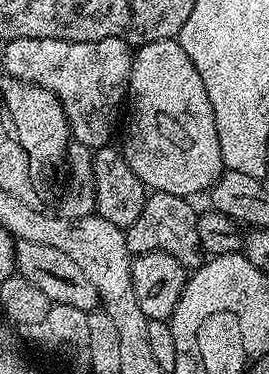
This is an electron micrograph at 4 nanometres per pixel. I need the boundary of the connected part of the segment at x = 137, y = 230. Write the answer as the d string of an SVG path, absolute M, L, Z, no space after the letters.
M152 191L145 202L144 212L132 225L125 230L127 233L127 248L133 254L142 254L145 252L164 252L177 262L181 262L183 267L188 270L194 270L204 263L205 253L201 242L197 238L197 218L199 212L194 208L192 201L185 196L177 194L165 194L164 192Z

